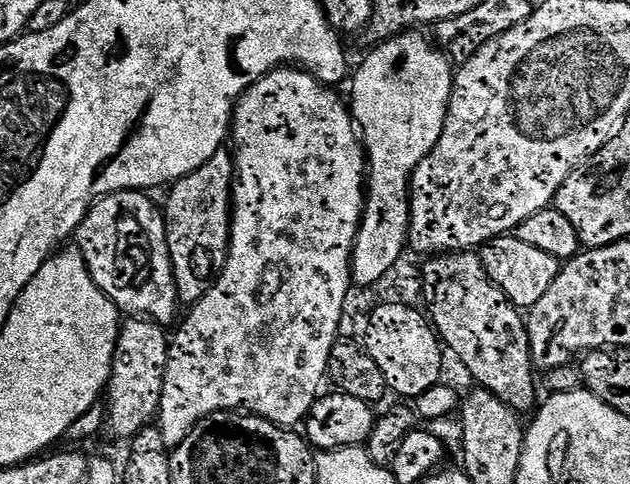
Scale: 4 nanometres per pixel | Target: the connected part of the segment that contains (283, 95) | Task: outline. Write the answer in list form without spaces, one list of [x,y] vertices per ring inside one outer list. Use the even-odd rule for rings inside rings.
[[[281,66],[267,72],[258,82],[250,85],[232,109],[230,148],[234,153],[234,179],[232,181],[232,239],[228,242],[228,260],[210,291],[191,305],[188,317],[179,321],[180,329],[170,336],[168,365],[162,386],[162,398],[158,413],[158,427],[168,446],[175,446],[190,434],[190,430],[202,418],[215,412],[243,410],[253,416],[261,416],[281,428],[295,429],[296,423],[307,417],[321,395],[320,387],[326,384],[330,350],[341,335],[340,323],[346,319],[343,303],[347,291],[352,288],[352,251],[360,220],[364,217],[366,195],[366,153],[358,139],[358,128],[352,119],[349,105],[339,96],[335,87],[314,79],[310,73],[295,66]]]

